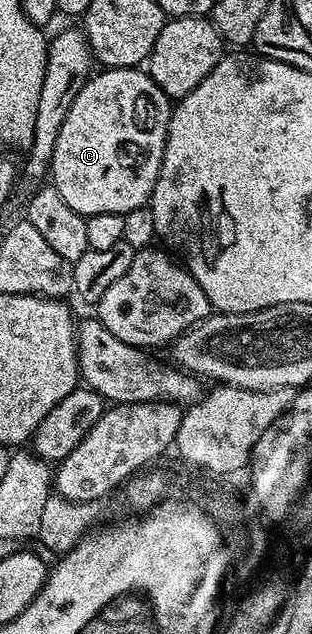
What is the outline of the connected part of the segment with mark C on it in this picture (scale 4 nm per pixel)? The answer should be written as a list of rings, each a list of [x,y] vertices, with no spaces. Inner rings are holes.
[[[141,68],[95,72],[74,98],[64,118],[49,180],[72,211],[88,218],[101,213],[124,214],[149,202],[168,135],[172,98]]]

